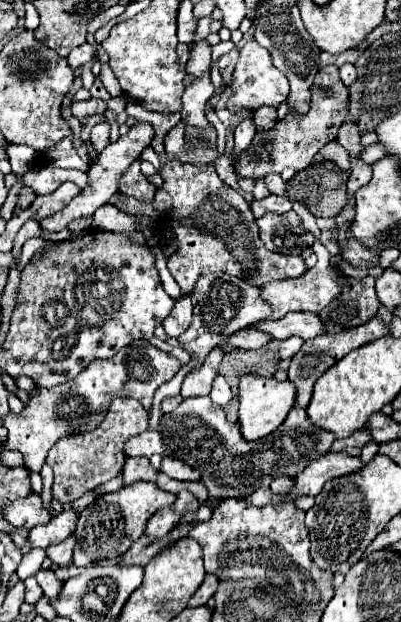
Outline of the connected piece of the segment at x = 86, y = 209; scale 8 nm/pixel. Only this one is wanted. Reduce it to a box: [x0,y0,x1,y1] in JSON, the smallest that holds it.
[40,121,154,231]

